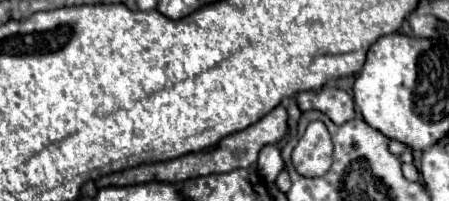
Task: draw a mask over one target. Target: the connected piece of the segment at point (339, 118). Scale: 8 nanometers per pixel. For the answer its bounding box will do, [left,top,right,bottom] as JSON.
[296,85,356,125]

